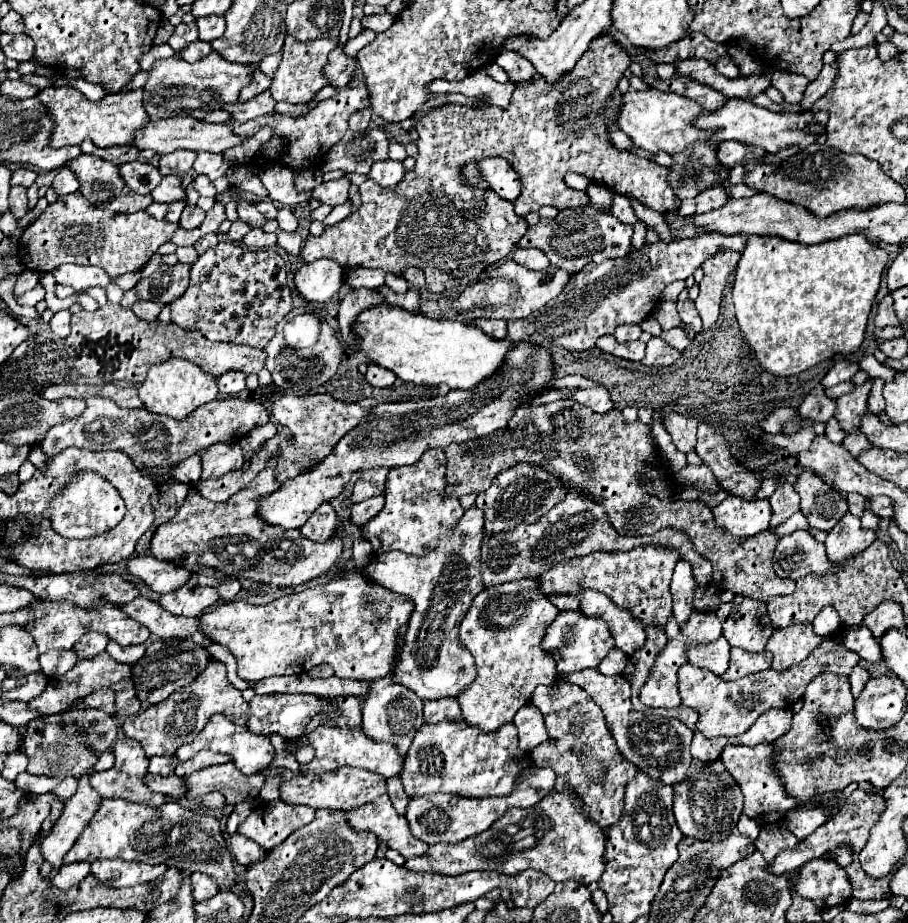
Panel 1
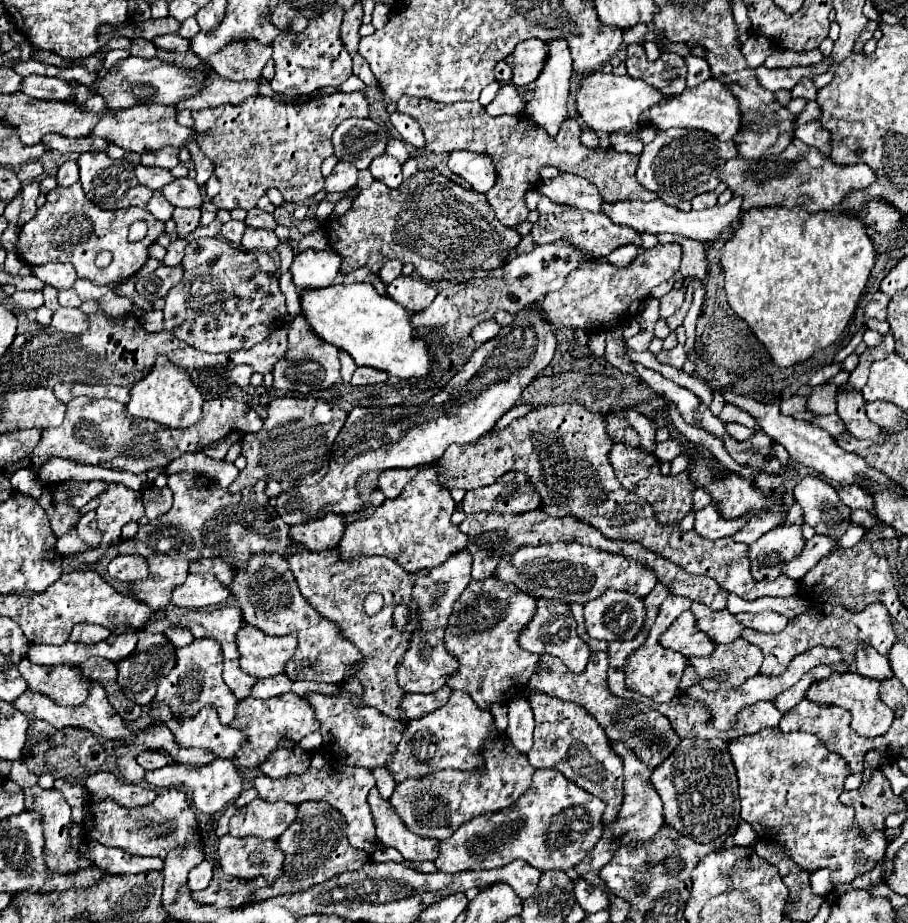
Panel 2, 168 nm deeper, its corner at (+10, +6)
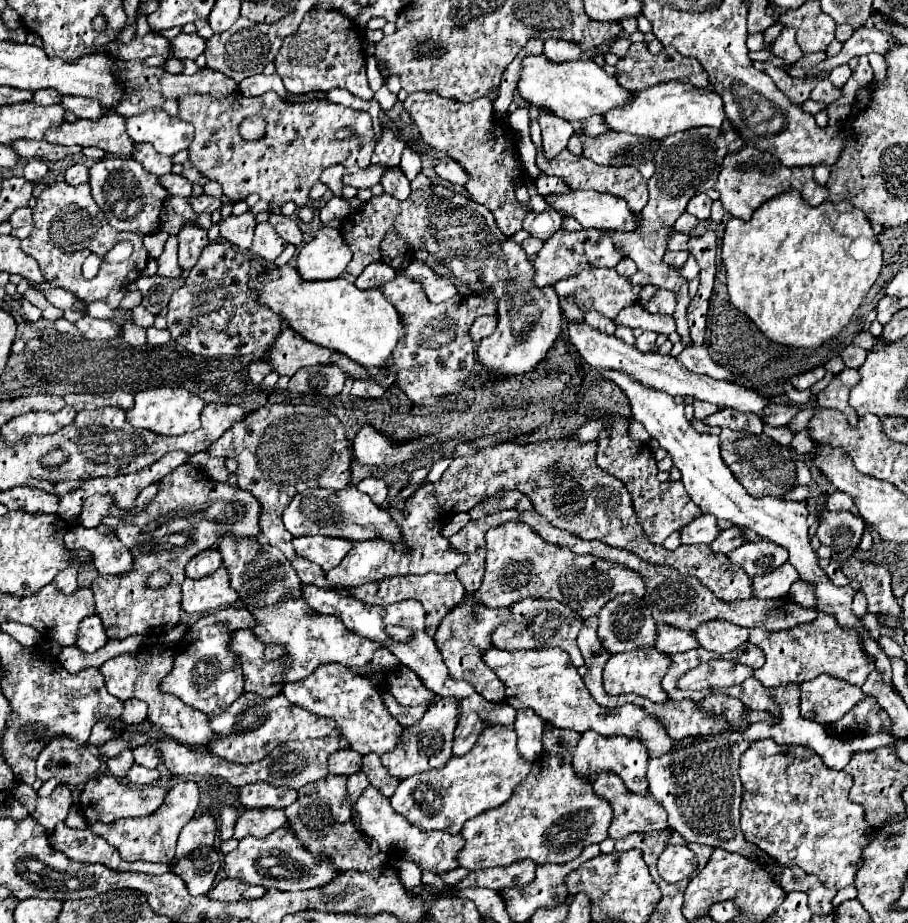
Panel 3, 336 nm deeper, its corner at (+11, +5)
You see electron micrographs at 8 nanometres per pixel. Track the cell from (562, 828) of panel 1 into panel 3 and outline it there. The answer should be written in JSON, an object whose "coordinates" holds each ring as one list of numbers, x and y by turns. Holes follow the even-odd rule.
{"coordinates":[[542,754,506,806,486,810,464,824,462,836,466,844,458,862,468,870,510,866,522,858,532,858,540,866,548,862,564,864,578,858,586,846,606,840,610,822,612,808,594,792,592,784,576,776,572,764,562,756]]}

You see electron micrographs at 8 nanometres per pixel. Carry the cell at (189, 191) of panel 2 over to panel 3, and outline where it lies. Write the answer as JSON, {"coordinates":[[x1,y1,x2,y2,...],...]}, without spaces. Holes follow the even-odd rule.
{"coordinates":[[202,194,200,198,188,198,190,200,190,204,192,204,192,208,200,214,200,212,208,212,208,214,212,214,212,212,216,212,216,210,220,210,222,208,222,202,220,202,220,198,214,198,214,196,206,196,206,194]]}

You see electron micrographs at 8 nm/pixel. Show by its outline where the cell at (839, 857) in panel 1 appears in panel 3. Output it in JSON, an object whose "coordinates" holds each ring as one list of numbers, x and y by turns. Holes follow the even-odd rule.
{"coordinates":[[758,740,754,742,744,754,742,754,742,760,740,760,740,780,742,780,742,786,744,786,744,796,742,796,742,808,740,808,740,826,742,826,742,832,744,832,744,838,752,844,756,844,758,848,762,848,764,852,768,852,776,862,780,862,782,866,798,866,802,868,806,874,814,874,820,878,820,882,824,882,828,888,844,888,844,886,850,886,854,882,854,874,858,870,858,866,862,866,862,850,870,844,870,838,874,838,874,828,868,826,868,822,864,820,864,808,858,806,858,804,852,804,848,800,848,792,852,788,852,778,840,770,832,770,828,766,824,766,822,758,810,750,810,748,804,748,804,746,778,746,774,740]]}

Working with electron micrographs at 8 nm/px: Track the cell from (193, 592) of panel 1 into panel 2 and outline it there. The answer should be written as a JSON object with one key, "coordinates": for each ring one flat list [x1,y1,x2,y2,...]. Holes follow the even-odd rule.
{"coordinates":[[211,573,205,575,187,575,187,581,173,589,171,601,177,607,187,609,203,609,211,605,219,605,229,597,229,589,223,587]]}

